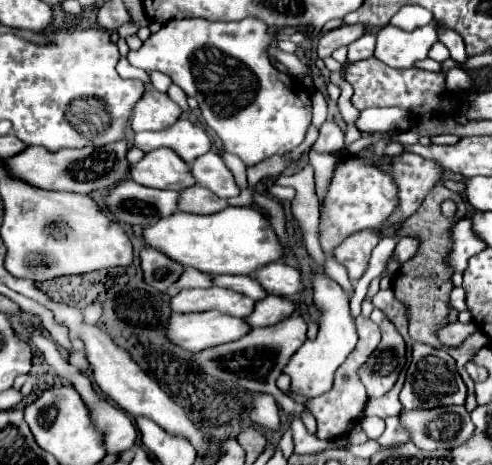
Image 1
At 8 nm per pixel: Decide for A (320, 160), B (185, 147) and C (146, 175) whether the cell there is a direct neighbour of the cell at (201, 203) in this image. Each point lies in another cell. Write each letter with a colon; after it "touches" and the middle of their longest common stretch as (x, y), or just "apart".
A: apart
B: apart
C: touches (187, 187)

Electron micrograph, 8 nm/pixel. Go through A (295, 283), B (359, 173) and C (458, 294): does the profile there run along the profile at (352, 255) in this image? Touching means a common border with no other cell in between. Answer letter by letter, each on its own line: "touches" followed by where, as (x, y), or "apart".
A: apart
B: touches (352, 234)
C: apart

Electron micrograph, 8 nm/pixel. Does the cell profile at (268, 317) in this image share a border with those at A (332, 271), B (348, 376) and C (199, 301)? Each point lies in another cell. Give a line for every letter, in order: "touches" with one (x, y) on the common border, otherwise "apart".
A: apart
B: apart
C: touches (252, 310)

